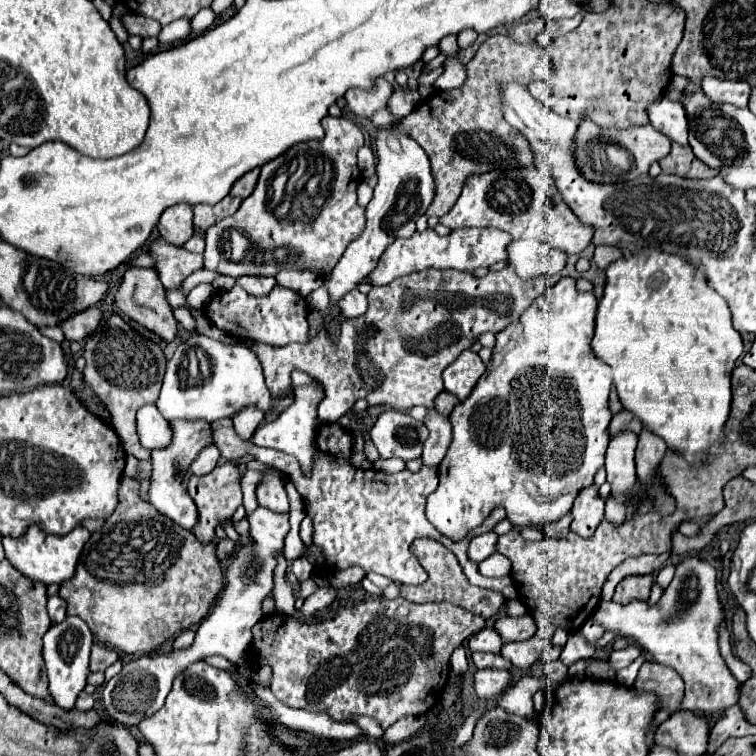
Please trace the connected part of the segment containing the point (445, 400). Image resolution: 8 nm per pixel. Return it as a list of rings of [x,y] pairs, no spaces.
[[[442,392],[442,394],[438,394],[438,398],[434,400],[436,410],[438,410],[442,416],[450,416],[452,410],[454,410],[454,406],[456,406],[458,402],[460,402],[460,400],[458,400],[454,394],[450,394],[450,392]]]

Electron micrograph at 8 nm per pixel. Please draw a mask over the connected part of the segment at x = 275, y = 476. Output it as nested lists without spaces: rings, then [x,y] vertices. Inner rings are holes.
[[[274,468],[264,472],[262,476],[264,476],[264,482],[256,490],[258,504],[266,506],[272,512],[288,514],[290,512],[290,504],[288,504],[286,492],[284,492],[284,480],[286,478],[280,472],[276,472]]]

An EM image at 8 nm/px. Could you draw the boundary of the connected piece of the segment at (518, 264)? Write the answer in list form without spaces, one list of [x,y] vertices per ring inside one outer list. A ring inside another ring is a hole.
[[[514,240],[508,246],[508,262],[520,278],[554,276],[566,266],[566,254],[536,240]]]

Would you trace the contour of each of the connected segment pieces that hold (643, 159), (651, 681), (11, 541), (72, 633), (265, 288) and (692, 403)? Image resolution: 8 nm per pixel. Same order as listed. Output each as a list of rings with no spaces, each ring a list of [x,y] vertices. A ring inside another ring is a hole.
[[[650,124],[618,130],[616,142],[624,146],[634,158],[634,166],[622,176],[622,180],[634,180],[640,174],[646,174],[652,162],[662,160],[670,152],[670,140]]]
[[[644,662],[642,664],[634,688],[658,694],[660,708],[670,708],[672,712],[678,710],[678,704],[684,696],[682,678],[672,668],[662,666],[658,662]]]
[[[82,524],[76,526],[66,536],[58,536],[58,534],[50,536],[36,526],[28,526],[26,534],[22,534],[22,538],[6,536],[4,550],[6,550],[6,558],[10,560],[10,564],[14,564],[16,570],[26,574],[30,580],[38,580],[38,582],[46,582],[46,584],[54,584],[54,582],[62,584],[74,576],[78,556],[82,552],[84,544],[88,542],[88,538],[90,538],[90,532]]]
[[[68,616],[64,622],[54,624],[46,634],[44,634],[44,662],[46,662],[46,674],[48,674],[48,692],[54,700],[54,704],[62,710],[72,710],[78,694],[86,686],[86,676],[90,674],[88,670],[88,660],[90,660],[90,646],[92,646],[92,634],[90,628],[78,618],[78,616]]]
[[[240,276],[236,280],[244,290],[248,290],[248,294],[254,294],[254,296],[266,296],[274,286],[276,286],[276,280],[270,276]]]
[[[652,248],[612,262],[606,268],[604,298],[598,304],[592,350],[600,360],[612,366],[614,386],[622,406],[636,414],[648,428],[642,428],[636,448],[636,474],[642,484],[650,484],[652,478],[656,478],[656,468],[668,446],[684,454],[690,464],[698,468],[704,448],[720,444],[722,428],[730,414],[730,374],[742,354],[742,338],[732,328],[726,300],[708,286],[696,266],[676,254],[664,254]]]

